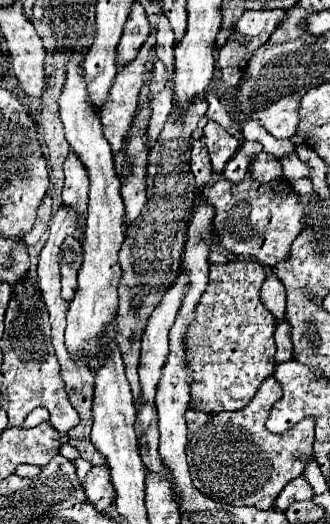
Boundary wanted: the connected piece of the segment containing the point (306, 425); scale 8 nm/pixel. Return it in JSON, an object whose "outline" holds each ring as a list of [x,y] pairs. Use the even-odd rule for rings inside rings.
{"outline":[[[274,376],[266,378],[256,392],[254,400],[238,412],[220,412],[220,414],[202,414],[188,410],[188,466],[192,484],[212,500],[234,504],[234,506],[256,506],[272,508],[278,492],[294,478],[300,476],[304,464],[294,460],[294,452],[306,452],[312,456],[314,442],[314,418],[306,418],[284,434],[274,434],[266,430],[266,418],[272,410],[272,404],[282,398],[282,388]]]}

